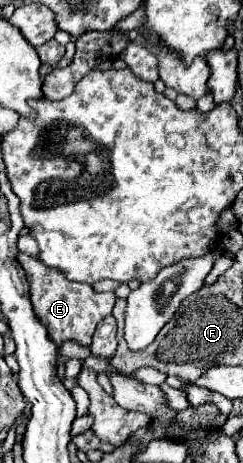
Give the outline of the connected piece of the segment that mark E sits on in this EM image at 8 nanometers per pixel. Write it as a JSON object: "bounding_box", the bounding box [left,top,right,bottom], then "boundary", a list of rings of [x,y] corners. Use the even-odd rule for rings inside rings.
{"bounding_box":[17,252,115,360],"boundary":[[[17,252],[17,260],[21,268],[25,270],[25,278],[29,282],[29,296],[33,304],[33,312],[39,318],[39,322],[47,328],[49,338],[57,344],[57,360],[59,360],[59,348],[63,342],[73,340],[81,346],[91,344],[91,336],[97,328],[97,324],[111,314],[115,304],[113,292],[95,292],[89,284],[81,282],[69,282],[61,272],[55,272],[53,268],[41,264],[39,258],[33,258],[29,254]]]}

